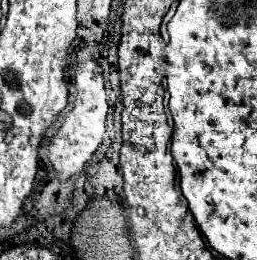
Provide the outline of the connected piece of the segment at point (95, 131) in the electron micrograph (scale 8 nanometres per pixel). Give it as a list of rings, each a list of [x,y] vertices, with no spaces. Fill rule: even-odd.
[[[88,60],[80,68],[76,68],[76,102],[70,114],[64,118],[64,124],[56,130],[52,136],[52,142],[48,146],[48,158],[58,172],[60,180],[68,180],[70,176],[78,174],[84,170],[84,164],[92,158],[96,148],[102,144],[104,132],[106,132],[106,112],[108,112],[108,102],[106,102],[106,92],[104,92],[104,78],[102,78],[102,68],[94,62]]]

